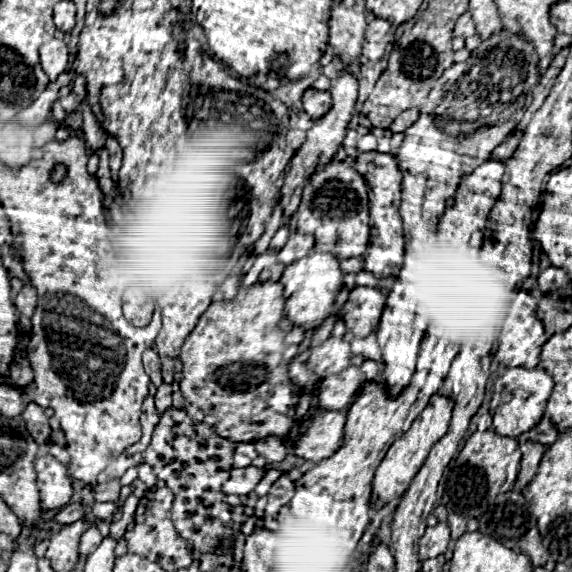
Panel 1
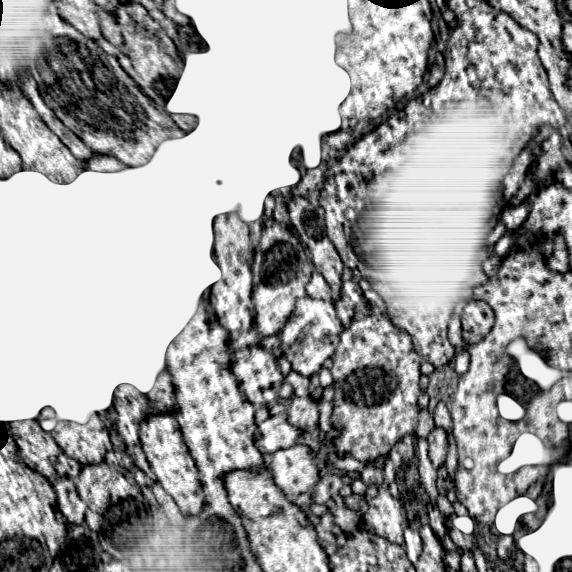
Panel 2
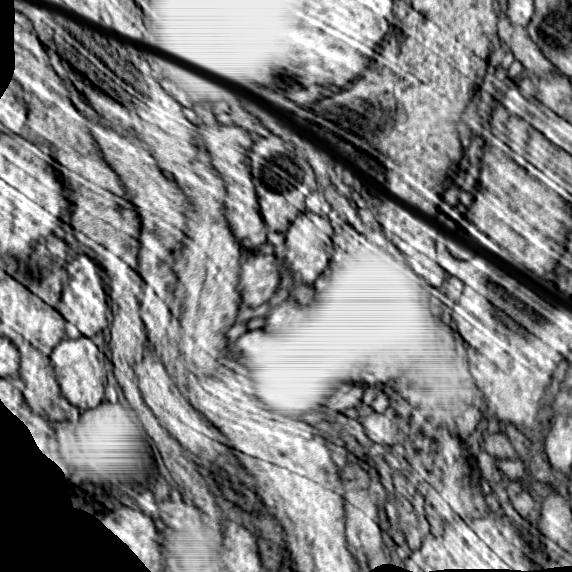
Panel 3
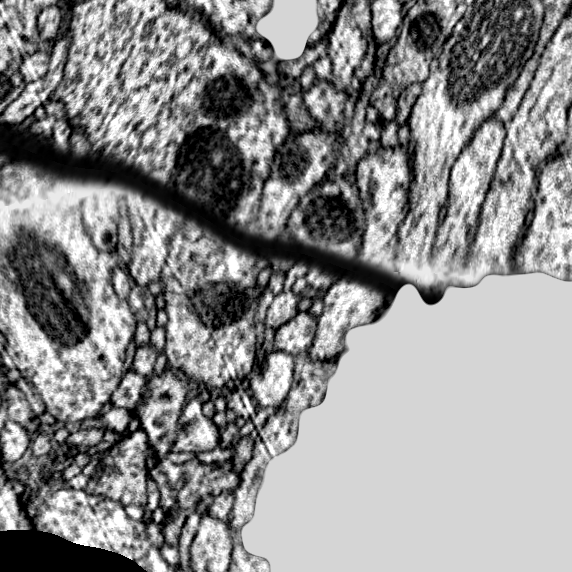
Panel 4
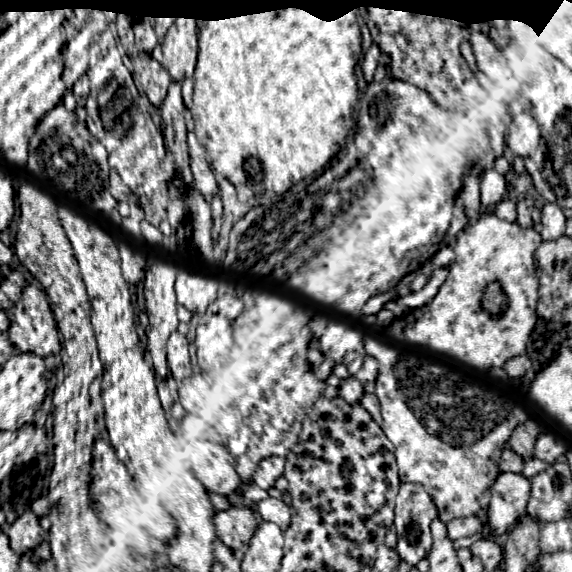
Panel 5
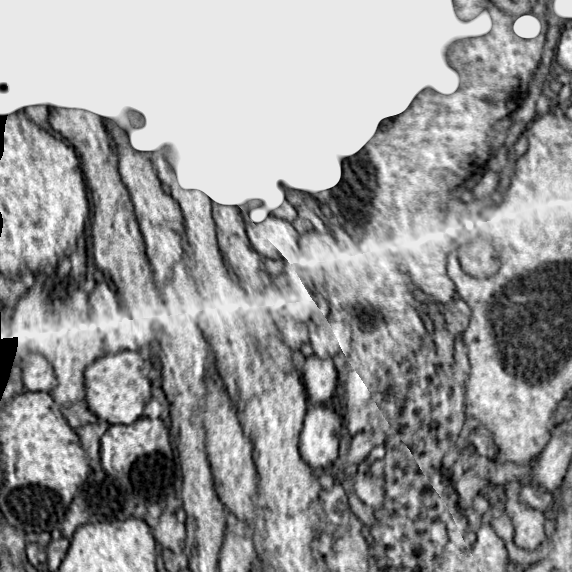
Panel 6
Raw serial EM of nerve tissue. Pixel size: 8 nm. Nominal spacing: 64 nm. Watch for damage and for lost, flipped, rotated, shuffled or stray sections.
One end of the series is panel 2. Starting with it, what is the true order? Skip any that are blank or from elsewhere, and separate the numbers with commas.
2, 4, 3, 1, 6, 5

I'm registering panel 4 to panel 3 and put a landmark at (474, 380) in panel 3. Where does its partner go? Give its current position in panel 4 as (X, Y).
(112, 389)

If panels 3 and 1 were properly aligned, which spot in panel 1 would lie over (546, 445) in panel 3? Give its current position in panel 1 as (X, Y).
(70, 490)

